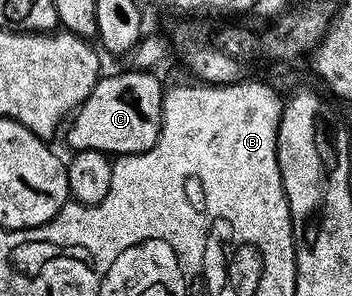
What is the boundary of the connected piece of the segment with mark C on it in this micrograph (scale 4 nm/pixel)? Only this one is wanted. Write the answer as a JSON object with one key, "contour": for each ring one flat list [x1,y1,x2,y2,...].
{"contour":[[136,67,130,70,130,73,113,73,110,77,105,75,98,79,91,95,87,95,85,102,72,114,64,130,70,150,90,149,126,157,129,153,147,151,159,139,161,104,165,98,163,84,156,72]]}

